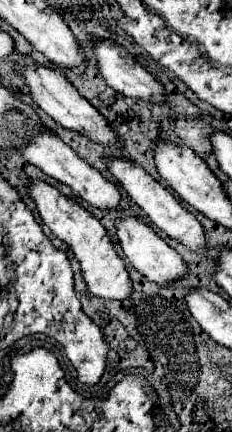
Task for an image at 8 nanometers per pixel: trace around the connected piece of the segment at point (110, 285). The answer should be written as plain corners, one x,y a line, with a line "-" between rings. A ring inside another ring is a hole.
43,181
31,183
31,197
37,203
43,223
51,229
51,233
57,239
61,239
73,251
75,259
81,265
81,273
83,273
89,293
95,297
101,297
101,299
115,299
115,301
129,299
133,293
129,273
125,269
123,259
115,253
111,237
103,229
103,225
87,209
83,209
75,199
65,197
59,189
55,189

